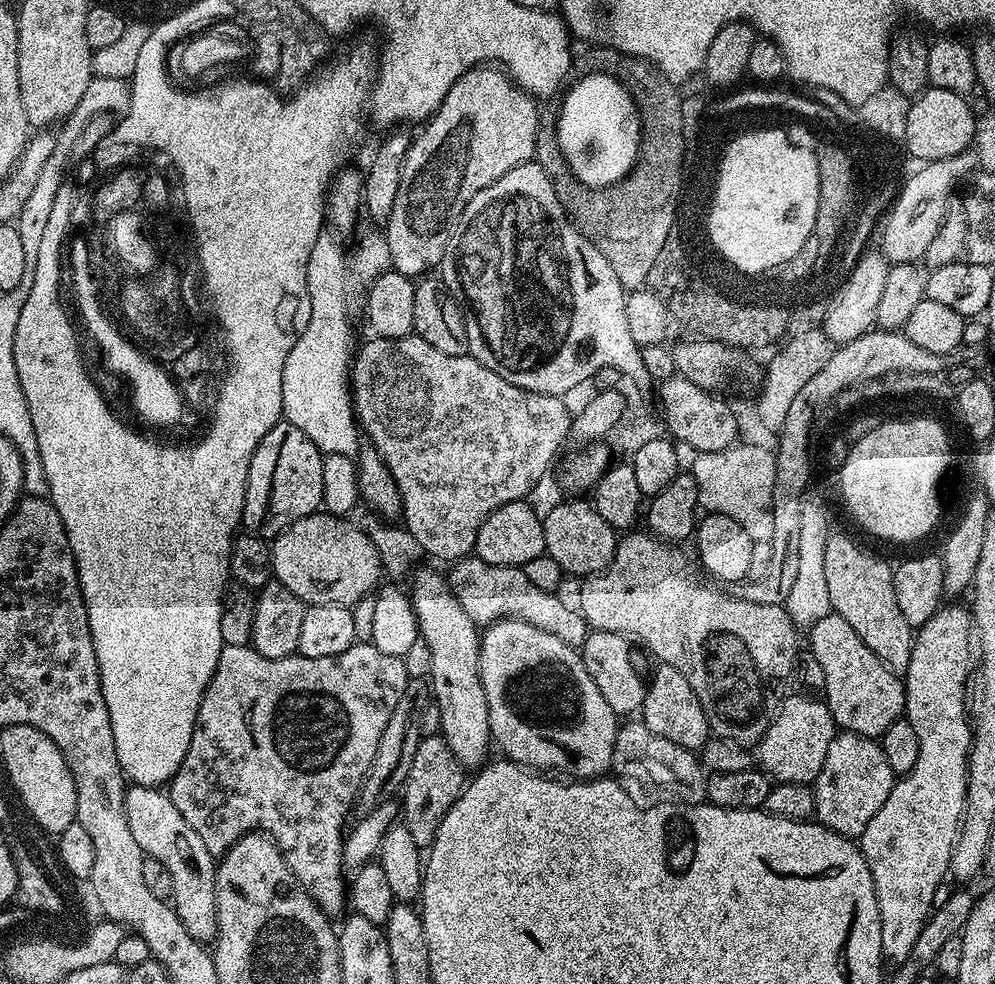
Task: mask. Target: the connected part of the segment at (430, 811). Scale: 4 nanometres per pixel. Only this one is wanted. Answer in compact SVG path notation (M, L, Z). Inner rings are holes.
M425 736L417 746L410 763L409 774L403 780L404 806L402 802L402 822L410 830L410 838L421 848L432 847L438 834L442 818L450 810L453 802L460 797L466 787L466 772L454 758L450 746L443 736Z

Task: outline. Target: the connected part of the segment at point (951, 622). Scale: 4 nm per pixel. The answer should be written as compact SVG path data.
M941 607L934 618L930 618L930 622L923 624L915 633L908 670L902 676L904 716L918 734L918 762L914 762L914 770L903 773L893 783L890 798L882 802L882 810L870 818L870 826L866 826L866 830L858 837L858 847L866 858L866 866L874 882L874 894L878 898L883 959L893 960L896 966L903 964L910 950L914 950L914 942L918 942L918 934L922 934L924 923L932 915L937 903L936 891L952 867L952 851L956 836L960 833L960 822L964 818L964 799L968 789L972 726L966 711L966 689L973 668L974 625L969 609Z

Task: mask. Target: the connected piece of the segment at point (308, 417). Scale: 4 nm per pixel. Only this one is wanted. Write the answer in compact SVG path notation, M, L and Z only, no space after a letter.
M368 232L356 244L356 249L347 256L344 248L328 234L322 234L314 242L308 259L306 282L310 290L310 322L306 322L306 330L294 342L294 350L286 354L286 362L282 370L282 406L283 419L287 423L298 426L310 442L314 442L325 454L346 454L355 457L362 444L358 421L352 403L352 389L350 387L350 355L353 353L352 344L352 303L356 295L363 293L367 285L377 280L381 274L389 271L388 242L383 235Z

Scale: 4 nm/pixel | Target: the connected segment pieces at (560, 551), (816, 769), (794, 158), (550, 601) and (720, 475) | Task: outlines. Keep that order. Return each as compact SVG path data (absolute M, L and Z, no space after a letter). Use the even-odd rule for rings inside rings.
M564 498L547 513L543 513L544 550L569 577L595 576L614 558L618 532L598 514L595 504L584 498Z
M808 694L789 695L781 700L758 745L758 764L773 781L811 785L826 762L826 750L837 734L836 719L823 699Z
M764 132L761 135L744 136L744 140L736 140L736 143L732 143L732 148L728 152L728 160L724 160L724 173L722 173L722 178L720 179L720 196L716 196L716 204L712 212L712 237L714 237L715 244L720 244L721 255L731 267L749 274L768 274L772 267L779 266L782 262L790 262L802 250L802 246L812 235L817 211L816 174L810 166L810 157L786 134Z
M472 554L451 565L452 573L446 579L452 589L458 606L466 610L466 614L477 626L494 624L498 620L521 620L530 622L530 626L538 626L538 630L546 630L546 634L554 634L554 638L562 638L566 646L579 649L589 634L588 623L575 607L572 608L563 600L563 595L538 590L530 578L526 578L523 567L494 566Z
M738 442L726 450L699 452L692 459L690 471L694 482L698 482L700 508L708 514L734 518L752 540L771 540L775 453L770 448ZM724 472L728 472L728 480L724 480Z

